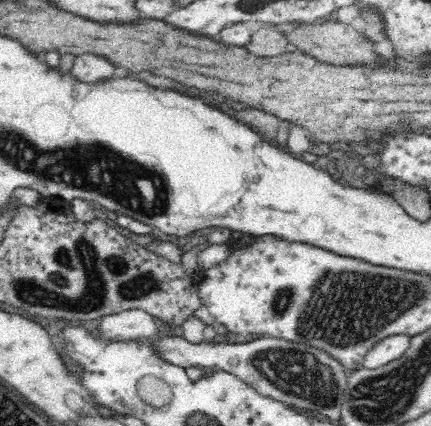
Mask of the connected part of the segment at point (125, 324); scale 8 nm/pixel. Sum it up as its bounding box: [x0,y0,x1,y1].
[96,309,161,341]

